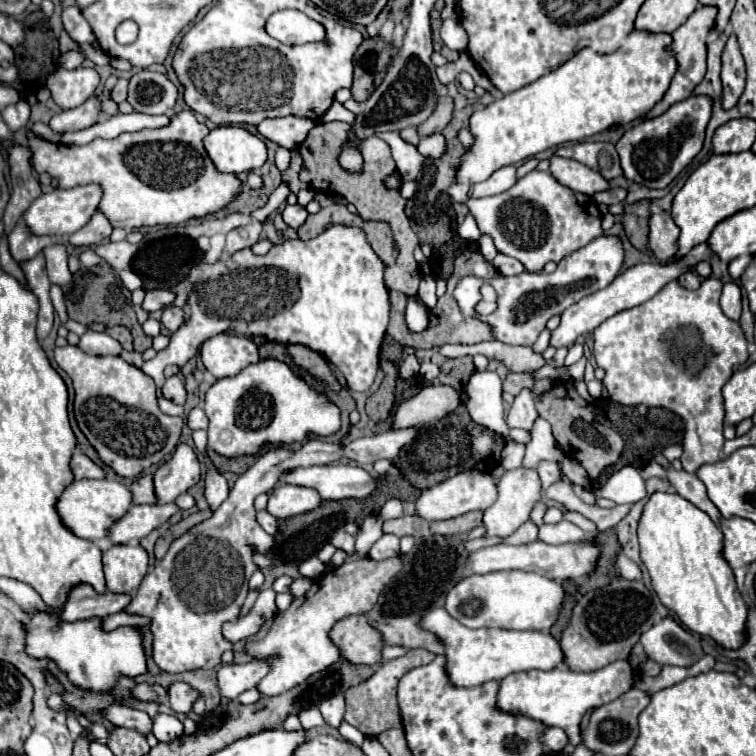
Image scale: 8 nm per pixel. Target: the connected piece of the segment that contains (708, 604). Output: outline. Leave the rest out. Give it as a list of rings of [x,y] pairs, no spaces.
[[[654,492],[638,524],[640,558],[662,604],[692,632],[714,638],[724,648],[744,642],[748,608],[736,588],[730,564],[724,558],[724,534],[710,516],[676,492]]]

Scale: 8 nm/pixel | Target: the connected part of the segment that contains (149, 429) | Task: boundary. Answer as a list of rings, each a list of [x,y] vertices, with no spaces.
[[[78,346],[56,348],[56,362],[72,378],[72,384],[76,390],[74,414],[76,414],[80,430],[86,434],[90,444],[98,450],[100,460],[108,464],[118,476],[134,478],[142,470],[158,464],[166,454],[174,452],[184,422],[180,416],[168,416],[158,408],[156,382],[148,374],[128,364],[120,356],[90,356],[82,352]]]

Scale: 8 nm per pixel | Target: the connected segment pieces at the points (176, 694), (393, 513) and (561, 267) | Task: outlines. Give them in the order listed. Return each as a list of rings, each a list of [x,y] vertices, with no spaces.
[[[176,682],[172,686],[168,686],[168,694],[170,694],[170,706],[174,712],[180,714],[190,714],[192,706],[198,698],[204,698],[198,690],[194,690],[192,686],[184,684],[184,682]]]
[[[396,498],[388,500],[388,502],[382,506],[382,512],[380,512],[380,516],[382,516],[384,520],[388,520],[388,518],[398,518],[400,514],[402,514],[402,502],[396,500]]]
[[[598,236],[584,248],[568,254],[564,260],[558,262],[558,268],[552,274],[544,272],[524,272],[518,276],[502,276],[488,280],[490,286],[496,290],[496,310],[488,316],[476,312],[480,302],[480,278],[468,276],[462,278],[454,290],[454,298],[458,300],[460,310],[466,316],[474,316],[482,322],[488,322],[494,330],[494,338],[508,344],[528,344],[532,346],[546,326],[548,318],[562,314],[570,304],[578,302],[580,298],[606,288],[620,272],[624,264],[624,248],[618,236]]]

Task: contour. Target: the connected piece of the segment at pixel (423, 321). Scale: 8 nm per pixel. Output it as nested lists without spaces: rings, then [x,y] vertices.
[[[418,294],[416,296],[408,296],[406,324],[408,324],[410,332],[414,332],[414,334],[418,334],[424,328],[428,328],[428,308],[426,308],[424,300]]]

